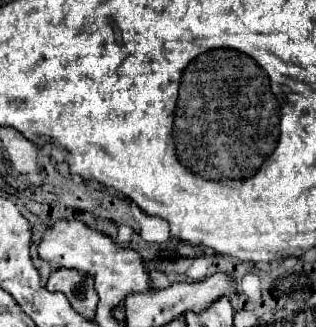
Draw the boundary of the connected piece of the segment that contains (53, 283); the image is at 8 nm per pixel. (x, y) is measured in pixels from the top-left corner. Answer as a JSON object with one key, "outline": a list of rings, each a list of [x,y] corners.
{"outline":[[[57,269],[47,281],[47,289],[65,293],[75,311],[77,309],[95,309],[97,297],[95,297],[93,285],[89,279],[81,277],[79,269]]]}

